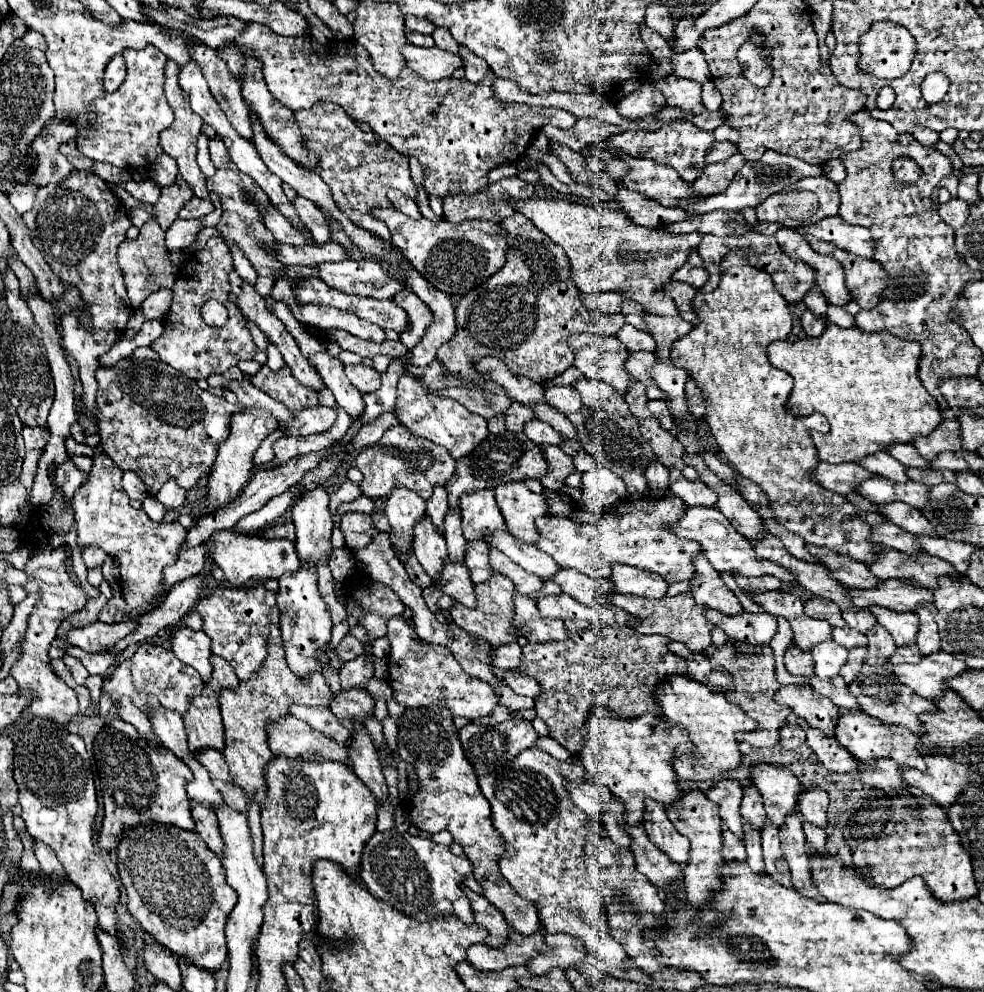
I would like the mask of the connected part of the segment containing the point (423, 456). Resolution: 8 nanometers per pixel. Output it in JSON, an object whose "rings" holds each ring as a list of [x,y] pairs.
{"rings":[[[401,424],[389,428],[383,434],[381,442],[361,450],[355,456],[355,466],[363,474],[363,482],[359,486],[369,498],[389,496],[395,486],[401,486],[417,492],[423,500],[427,500],[433,494],[433,486],[445,486],[445,482],[455,474],[455,460],[445,448],[421,436],[415,436],[409,428]]]}

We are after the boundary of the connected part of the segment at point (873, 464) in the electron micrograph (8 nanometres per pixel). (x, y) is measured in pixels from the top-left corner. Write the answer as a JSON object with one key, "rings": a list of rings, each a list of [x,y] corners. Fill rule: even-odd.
{"rings":[[[879,452],[879,454],[873,454],[869,458],[863,458],[859,464],[863,468],[867,468],[869,472],[879,474],[883,478],[889,478],[893,482],[909,482],[905,466],[901,462],[897,462],[895,458],[891,458],[891,454],[887,454],[887,452]]]}

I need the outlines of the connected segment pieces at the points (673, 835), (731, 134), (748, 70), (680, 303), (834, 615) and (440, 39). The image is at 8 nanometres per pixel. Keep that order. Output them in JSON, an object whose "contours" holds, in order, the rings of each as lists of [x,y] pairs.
{"contours":[[[[663,826],[667,828],[669,832],[659,832],[655,828],[651,828],[647,832],[649,840],[661,850],[665,852],[673,862],[679,862],[679,864],[687,864],[689,862],[689,840],[677,832],[673,832],[675,828],[669,828],[669,826]]],[[[719,126],[717,128],[717,132],[713,132],[715,134],[715,138],[721,142],[721,140],[731,140],[731,142],[735,142],[737,144],[737,140],[739,140],[739,132],[735,130],[735,128],[731,128],[731,126]]],[[[759,34],[753,36],[751,42],[743,44],[737,60],[741,64],[743,76],[755,84],[755,86],[767,86],[771,80],[771,68],[769,68],[769,56],[759,54],[759,46],[763,44],[763,38]]],[[[671,282],[665,286],[667,288],[667,296],[671,296],[679,308],[679,316],[691,324],[697,324],[697,312],[693,310],[693,298],[699,292],[695,286],[689,286],[685,282]]],[[[811,598],[805,602],[805,614],[811,618],[827,620],[831,626],[845,628],[847,622],[843,620],[843,614],[835,602],[829,602],[825,598]]],[[[439,26],[439,28],[435,28],[435,32],[431,36],[435,40],[435,46],[439,46],[439,48],[443,48],[447,52],[457,52],[459,50],[459,44],[453,40],[453,36],[449,34],[449,30],[445,30],[445,28]]]]}

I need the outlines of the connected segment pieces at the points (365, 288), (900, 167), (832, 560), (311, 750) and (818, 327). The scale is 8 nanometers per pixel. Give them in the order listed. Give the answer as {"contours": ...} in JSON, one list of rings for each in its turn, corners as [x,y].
{"contours":[[[[365,260],[365,262],[325,262],[319,264],[319,278],[325,280],[335,290],[347,294],[361,294],[371,298],[393,298],[393,294],[401,292],[405,286],[397,282],[391,274],[385,274],[385,268],[379,262]]],[[[895,158],[893,162],[893,176],[901,184],[913,184],[923,174],[923,170],[911,158]]],[[[809,546],[809,552],[813,556],[817,556],[829,570],[831,576],[839,582],[849,584],[851,588],[861,588],[861,590],[871,590],[879,586],[879,578],[873,578],[871,570],[855,560],[849,560],[847,556],[837,556],[833,550],[825,550],[825,548],[815,548]]],[[[293,716],[269,726],[269,748],[273,754],[285,754],[287,758],[319,756],[323,760],[337,760],[349,766],[345,746],[329,740],[325,734],[313,730]]],[[[807,310],[801,316],[801,326],[803,326],[803,330],[805,330],[807,336],[819,336],[819,334],[823,334],[823,330],[825,330],[827,324],[821,318],[815,318],[815,314],[811,310]]]]}

